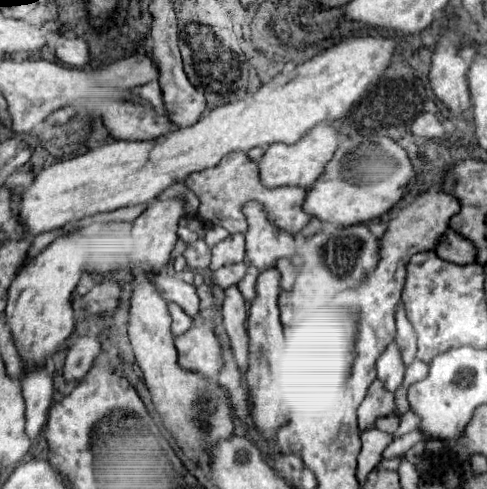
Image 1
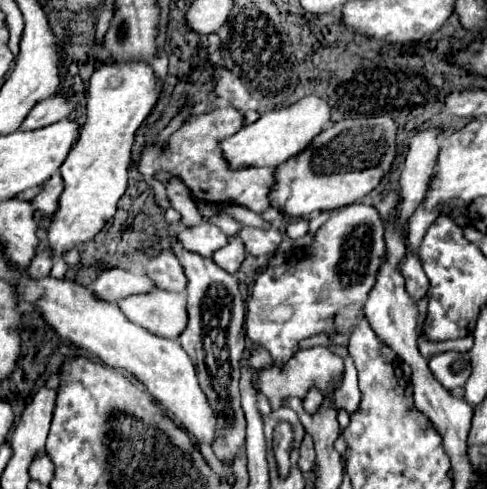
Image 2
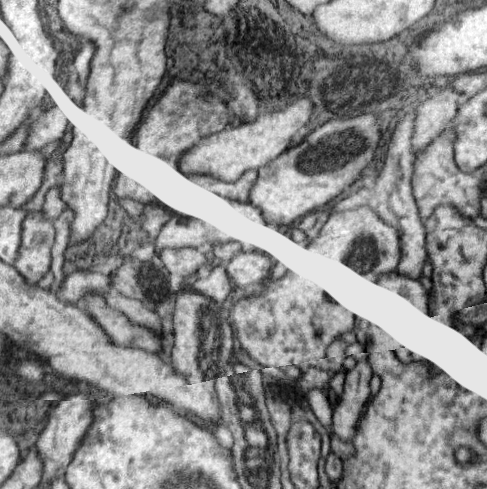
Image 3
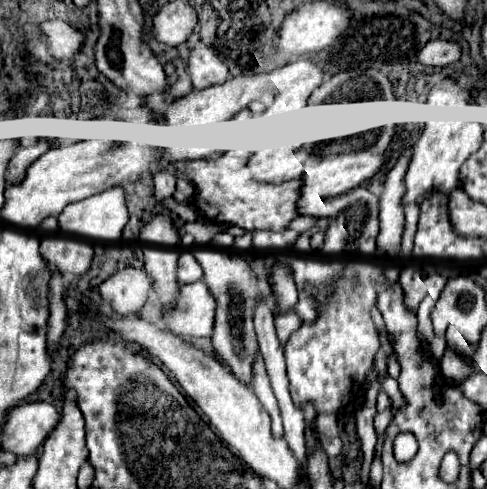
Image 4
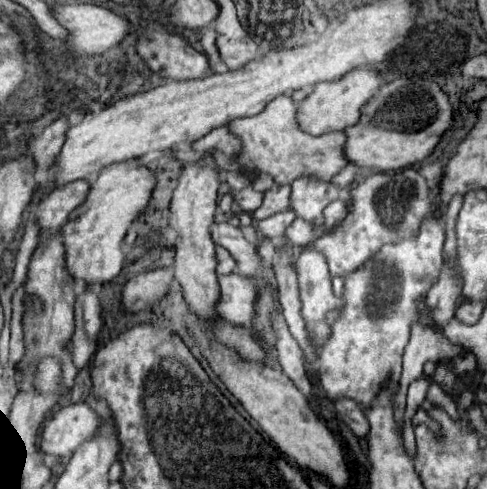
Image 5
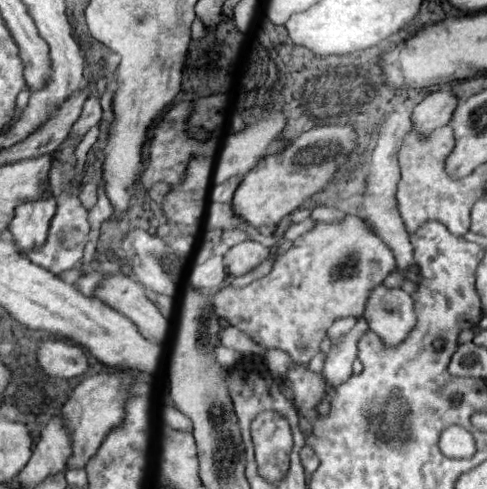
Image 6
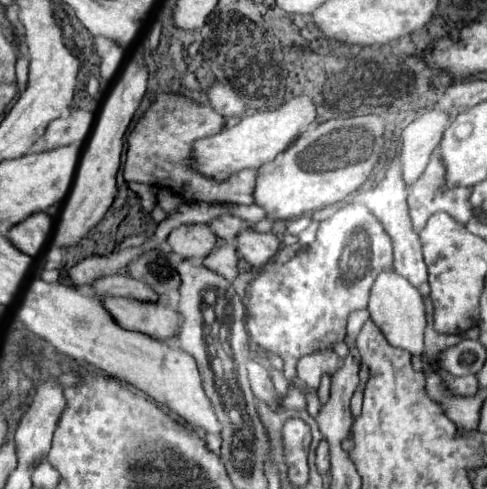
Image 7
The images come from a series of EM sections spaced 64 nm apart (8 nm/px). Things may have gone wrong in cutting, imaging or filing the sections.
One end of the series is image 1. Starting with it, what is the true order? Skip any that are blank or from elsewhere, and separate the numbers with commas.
1, 5, 4, 2, 7, 3, 6

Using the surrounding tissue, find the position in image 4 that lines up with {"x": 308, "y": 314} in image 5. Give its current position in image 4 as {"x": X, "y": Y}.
{"x": 276, "y": 318}

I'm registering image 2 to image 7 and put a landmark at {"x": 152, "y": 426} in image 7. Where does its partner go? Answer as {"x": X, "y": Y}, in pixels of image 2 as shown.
{"x": 143, "y": 419}

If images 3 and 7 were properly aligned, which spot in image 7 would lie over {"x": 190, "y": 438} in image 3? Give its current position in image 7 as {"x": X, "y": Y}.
{"x": 173, "y": 432}

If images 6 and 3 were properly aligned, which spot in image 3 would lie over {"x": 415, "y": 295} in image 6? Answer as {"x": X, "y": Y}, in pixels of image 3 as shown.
{"x": 423, "y": 284}

